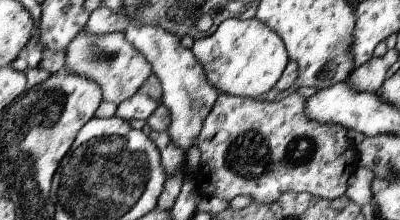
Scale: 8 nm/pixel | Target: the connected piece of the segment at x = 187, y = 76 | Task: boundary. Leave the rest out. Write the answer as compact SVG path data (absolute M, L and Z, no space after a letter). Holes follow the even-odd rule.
M131 19L126 28L121 31L124 38L150 63L152 73L159 80L162 87L161 102L171 114L171 125L168 127L170 140L174 145L187 152L196 143L203 127L204 119L213 109L220 93L205 75L203 66L195 59L189 48L181 46L180 39L172 33L162 30L151 23L136 22ZM197 100L205 100L205 104L195 108Z

